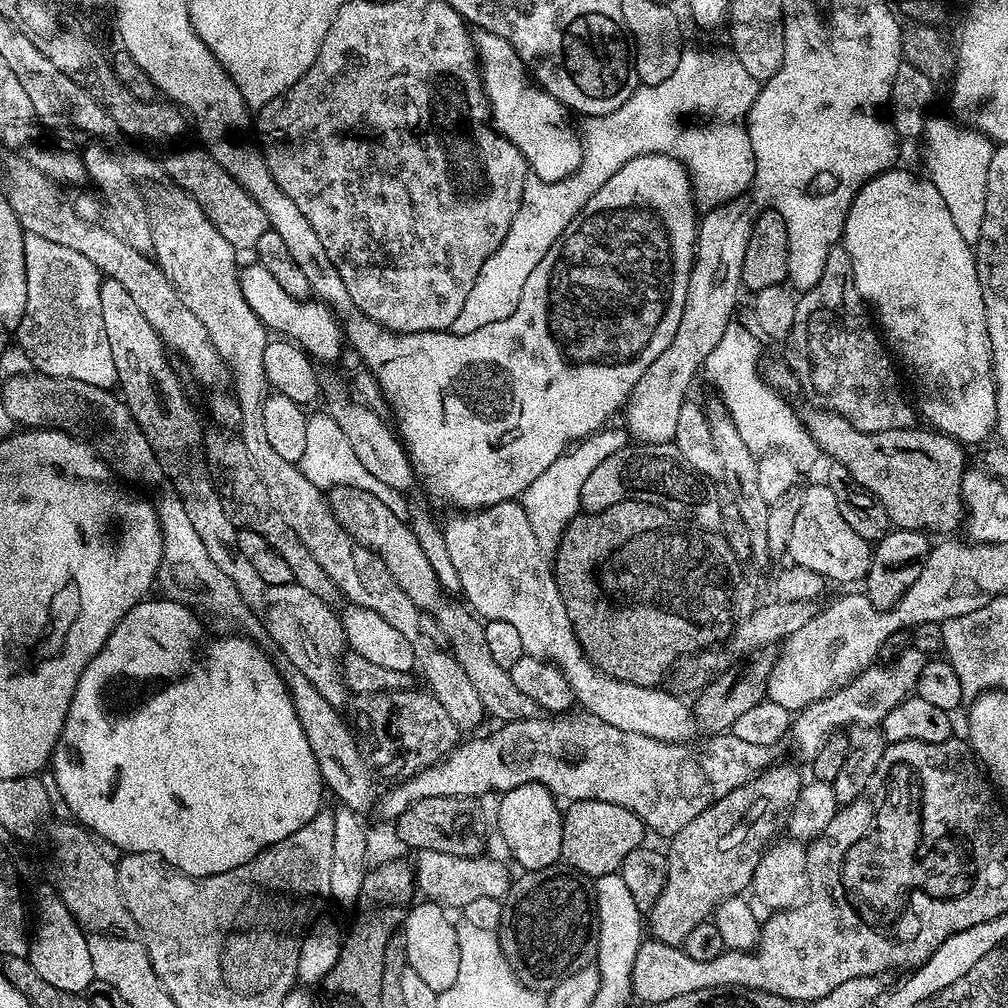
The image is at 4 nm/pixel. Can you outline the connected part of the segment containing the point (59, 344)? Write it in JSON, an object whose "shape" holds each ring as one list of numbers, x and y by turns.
{"shape":[[58,242,49,244,24,244,24,265,26,266,26,310,20,320,18,337,20,336,20,348,28,355,28,360,33,364,35,371,41,376,53,376,54,378,74,378,78,382,86,382,90,386,111,389,116,384,116,371,114,370,114,357,110,355,110,342,106,338,106,326,102,326,102,302,98,299,98,290,102,274,90,262,90,258,82,258,75,250,66,246,58,246]]}

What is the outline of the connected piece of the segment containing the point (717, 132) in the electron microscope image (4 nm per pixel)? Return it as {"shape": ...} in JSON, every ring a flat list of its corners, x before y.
{"shape":[[688,46,680,53,678,66,674,70,674,74,670,74,670,78,666,78,666,82,637,87,636,92,630,94,630,98,626,98,626,102,622,102,622,106,618,106,618,110,614,110,610,114,587,117,583,121,584,132,582,128,584,157,578,166,578,170,573,176,568,176,564,180,559,180,553,184,547,184,545,180,537,180,535,178,525,180,524,193,522,194,522,202,520,203,518,214,506,234,502,246,490,258,486,258,486,262,474,282,474,290,470,290,470,294,466,298,466,306,462,306,462,314,458,314,458,318,454,318,451,331,457,332,457,334,471,334,473,330,478,330,481,326,490,326,490,322,502,322,502,318,510,318,510,314,514,314,514,306,518,306,518,298,522,298,522,286,526,286,526,278,530,278,530,274,534,271,534,266,538,266,538,262,542,262,542,258,546,258,546,250,550,250,550,246,554,246,554,242,558,242,558,238,564,233,566,226,570,226,572,219,580,213,582,206,586,206,586,202,590,198,594,198,594,194,598,194,598,190,602,190,602,186,606,186,606,182,610,182,610,178,614,178,614,174,618,174,618,170,622,170,622,166,626,166,626,162,630,162,630,158,638,158,651,152,657,152,658,154,672,156,680,161,688,172,689,178,692,179,692,194,695,203,704,210,714,208,717,204,726,204,728,201,736,199,737,196,745,195,748,189,752,187,752,179,756,173,754,150,750,146,750,134,748,133,748,115,750,114,750,106,754,106,754,98,760,92,760,86,761,81,750,78,750,73,742,67,742,62,738,62,738,58,730,50,724,49,723,52,720,48,712,48,709,52,699,52,698,49]]}

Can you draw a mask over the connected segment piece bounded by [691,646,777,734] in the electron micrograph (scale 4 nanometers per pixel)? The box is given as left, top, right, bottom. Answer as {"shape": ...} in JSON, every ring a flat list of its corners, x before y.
{"shape":[[772,646,756,648,747,653,741,664,725,667,715,678,708,681,703,688,699,689,695,702,691,705,692,713,696,717,696,727,701,733,724,734,738,722,741,714,746,710,758,706,760,700,765,699,768,691,768,679,770,670,776,661,777,649]]}

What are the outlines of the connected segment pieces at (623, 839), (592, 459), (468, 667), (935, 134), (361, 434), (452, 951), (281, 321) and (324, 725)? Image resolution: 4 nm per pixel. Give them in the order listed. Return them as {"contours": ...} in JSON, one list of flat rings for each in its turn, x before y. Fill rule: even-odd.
{"contours":[[[573,800,563,809,562,819,560,855,563,863,585,878,619,873,626,854,645,843,646,829,638,814,614,806,614,802]],[[608,426,599,432,593,432,591,436,587,436,582,442,563,452,558,459,550,462,546,470,542,470,542,474,538,474,538,478,534,478,534,482,530,482,530,486,522,494,526,518,530,518,530,530,534,530,538,550,546,554,556,553,566,526,581,511,580,495,586,478,602,462,606,462,610,454,614,454,626,444,625,433,621,429,620,433,618,429,612,427]],[[333,488,327,493,326,499,342,530,346,530,352,540,357,540,372,552,379,553,382,562,386,562,386,570,394,574,394,582,402,586,402,591,410,597,410,602,414,602,414,606,421,612,428,612,436,619,440,627,439,635,448,639,447,647,462,666,462,670,466,670,466,678,470,678,474,690,478,690,485,713,489,717,494,716,499,723,528,720,537,715,536,703,526,694,522,694,518,686,514,686,511,671,494,662,486,646,484,624,476,621,466,609,459,608,452,601,455,599,449,598,440,587,434,574,434,566,426,562,426,554,422,554,422,546,418,546,411,527,401,517,400,521,395,516,397,513,376,496,357,488]],[[932,114,924,121,922,143,924,143,924,164,928,167,926,176,932,181,938,194,942,194,942,202,946,202,946,207,950,209,950,219,954,221,957,230,962,233,962,238,966,238,968,244,975,245,982,234,982,218,986,214,986,178,990,174,990,158,994,151,994,144,978,129,969,128,945,116]],[[325,375,321,379,320,390,323,393,322,400,328,403,326,405,328,415,334,418,334,422,338,422,338,426,342,426,342,434,346,434,358,462,366,466,369,474,374,474,374,478,378,478,382,486,390,486,397,494,410,491,415,484,417,487,418,477,416,471,412,469,412,460,404,451,404,445,400,443,393,429,389,425,388,429,380,421,379,416,370,409,372,407,359,399,352,400,353,393,344,392,344,384,336,376]],[[433,901,415,903,406,913,401,929,404,938,405,965,425,981,426,986,441,993,454,985,461,962,458,954,456,928,451,924,449,913],[420,903,420,904,419,904]],[[252,262,248,269,240,272,240,289,242,298,250,305,250,310,258,314,269,333,279,334,293,344,300,345,313,361,336,360,340,356,340,340,342,344,342,324,329,305,309,298,303,302,295,300,282,286,278,286,270,274,258,262]],[[281,663,278,671,288,688,298,722,302,724,302,730,306,734,306,742,310,742,310,750,314,750,320,779,324,781,327,791,331,795,333,792,340,799,339,803,349,808,351,812,364,814,375,800,377,803,378,792,376,796,376,784,372,781,373,773,365,765,364,755,356,743,353,729,345,719,343,722,340,718,341,713,324,701,322,694,318,694,318,690,310,686,308,679,294,665]]]}

